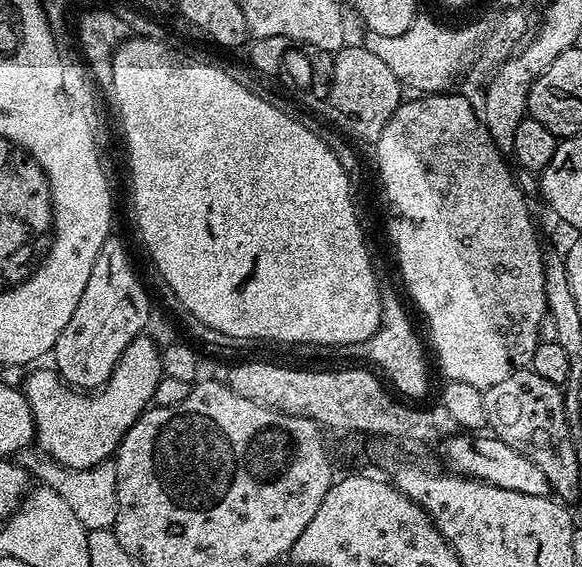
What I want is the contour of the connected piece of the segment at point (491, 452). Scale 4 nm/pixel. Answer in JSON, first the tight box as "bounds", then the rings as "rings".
{"bounds":[443,433,550,497],"rings":[[[458,433],[446,439],[443,443],[445,455],[449,458],[447,464],[450,472],[463,475],[471,479],[479,479],[483,483],[490,483],[503,489],[511,489],[515,493],[527,493],[535,497],[550,494],[547,477],[543,477],[543,469],[535,465],[519,449],[511,449],[507,441],[497,438],[492,433]]]}

